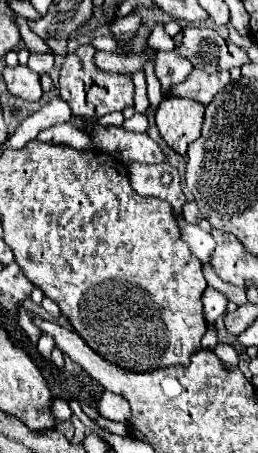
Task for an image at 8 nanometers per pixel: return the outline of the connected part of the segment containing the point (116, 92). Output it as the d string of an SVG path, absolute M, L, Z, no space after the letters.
M82 45L74 53L68 53L60 69L60 97L70 105L76 117L98 119L112 111L122 111L134 105L134 83L126 75L106 73L94 65L96 49L92 45Z

